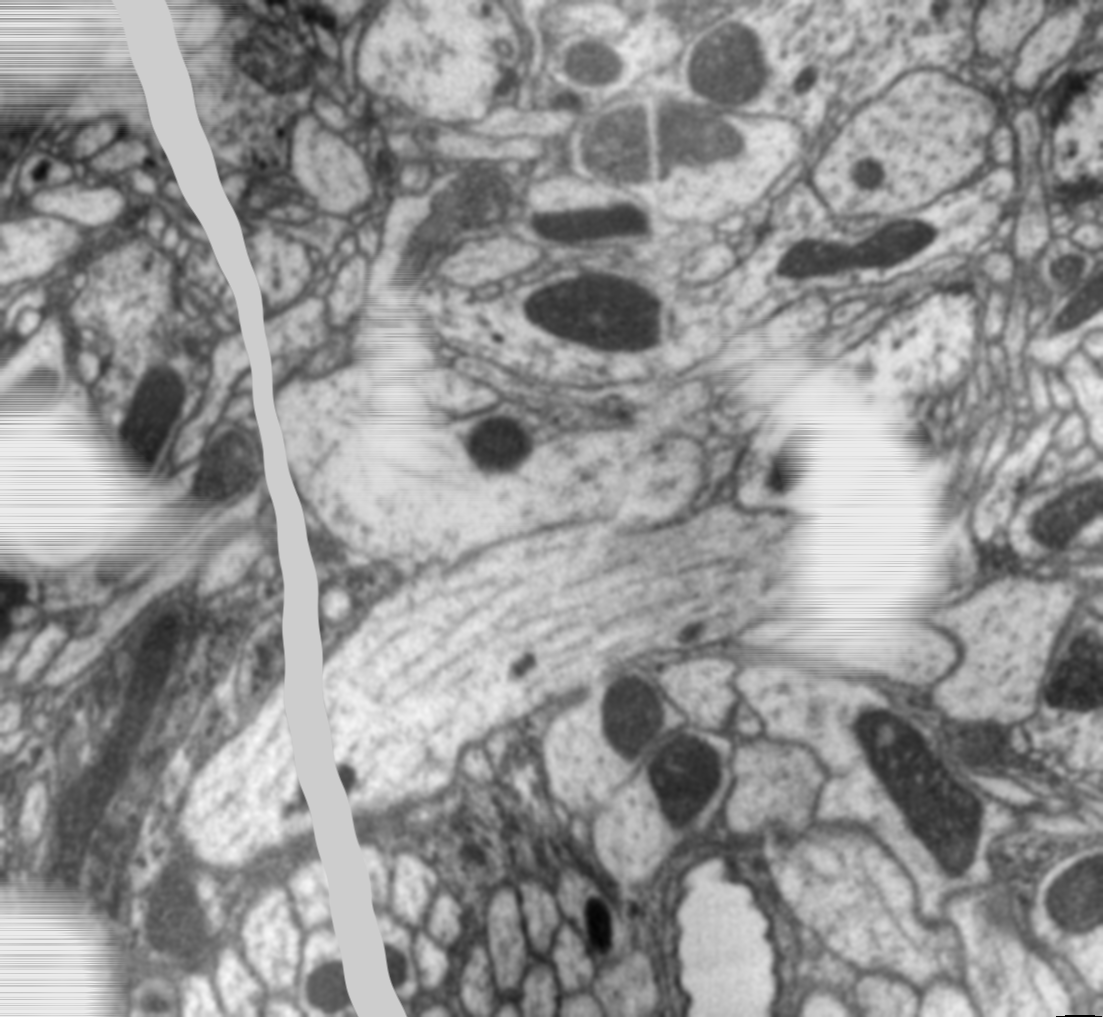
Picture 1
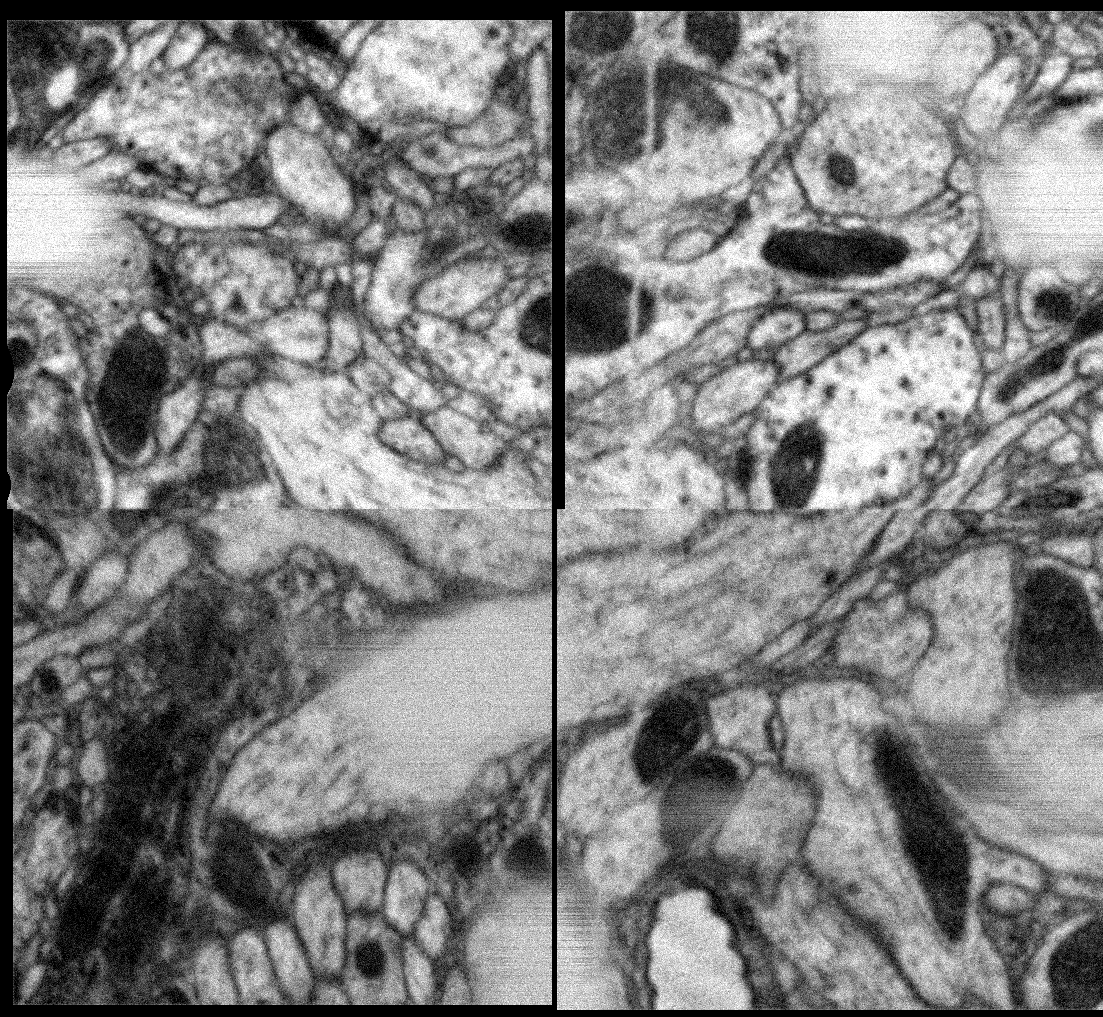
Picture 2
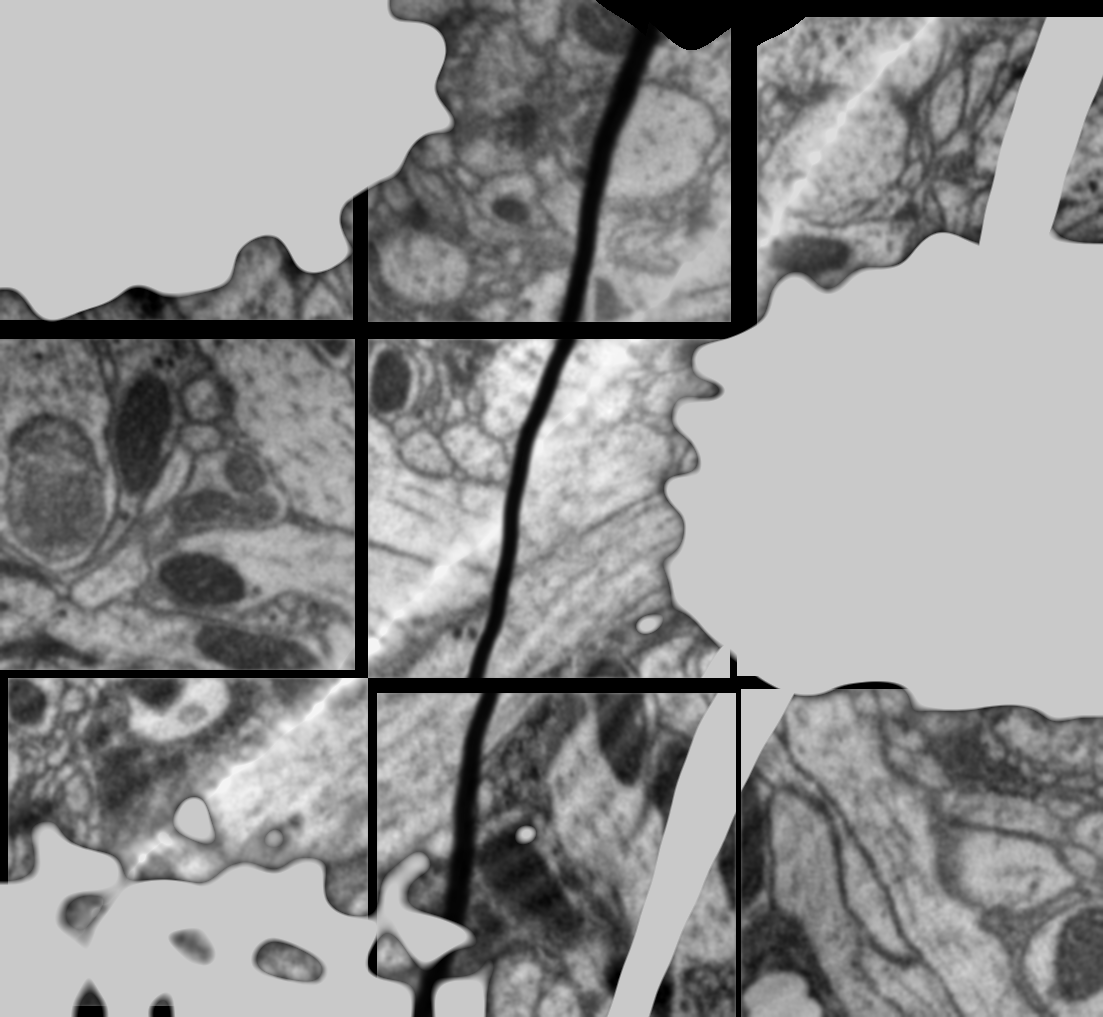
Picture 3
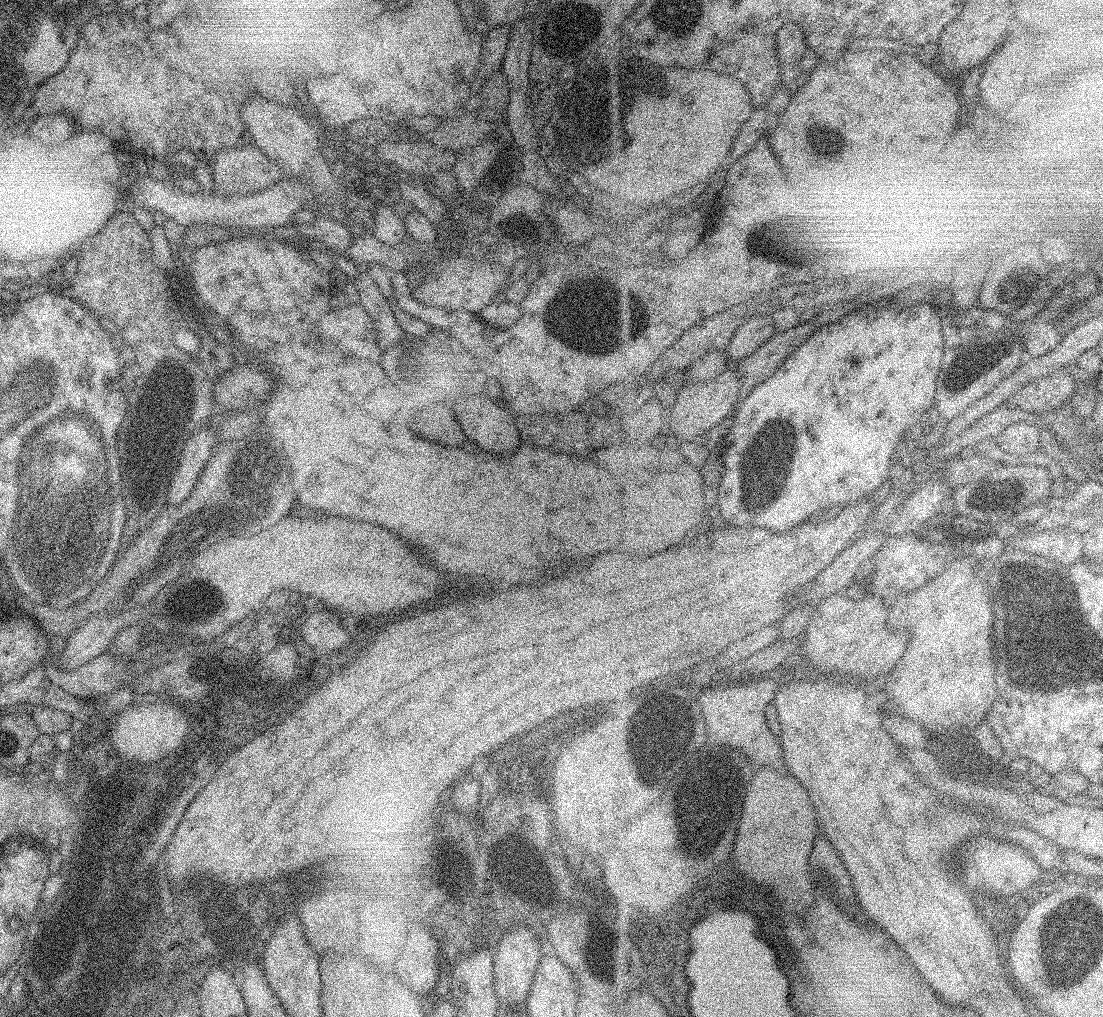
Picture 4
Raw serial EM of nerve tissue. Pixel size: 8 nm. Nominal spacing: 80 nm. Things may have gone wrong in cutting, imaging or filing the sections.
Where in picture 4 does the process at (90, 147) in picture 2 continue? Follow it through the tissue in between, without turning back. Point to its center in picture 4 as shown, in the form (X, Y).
(54, 128)

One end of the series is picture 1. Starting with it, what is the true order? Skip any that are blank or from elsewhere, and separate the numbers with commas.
1, 2, 4, 3

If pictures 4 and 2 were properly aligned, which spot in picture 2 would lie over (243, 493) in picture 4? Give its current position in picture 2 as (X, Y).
(230, 475)

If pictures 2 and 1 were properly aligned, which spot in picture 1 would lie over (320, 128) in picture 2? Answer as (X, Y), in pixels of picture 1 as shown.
(331, 105)

